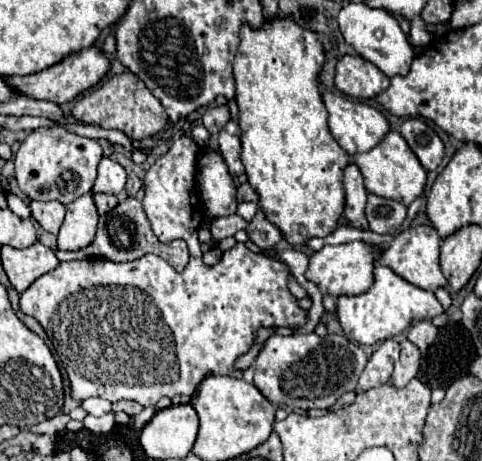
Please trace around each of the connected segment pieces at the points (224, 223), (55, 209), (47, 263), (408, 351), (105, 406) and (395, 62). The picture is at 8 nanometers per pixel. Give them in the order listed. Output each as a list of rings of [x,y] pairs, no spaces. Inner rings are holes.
[[[229,215],[229,217],[219,217],[211,221],[211,237],[213,243],[219,243],[231,235],[235,235],[239,229],[245,229],[247,221],[243,221],[239,215]]]
[[[31,201],[29,203],[31,215],[33,219],[47,231],[57,235],[61,225],[63,225],[63,217],[65,217],[65,207],[59,201]]]
[[[39,241],[21,251],[5,245],[1,247],[1,259],[5,263],[5,273],[11,285],[19,293],[23,293],[37,277],[53,271],[59,265],[55,253]]]
[[[403,339],[401,341],[401,357],[395,363],[395,371],[393,371],[393,377],[391,377],[395,387],[405,387],[417,375],[419,359],[421,359],[419,349],[411,341]]]
[[[91,397],[91,399],[85,399],[81,403],[81,407],[89,413],[89,415],[105,415],[105,413],[111,413],[113,409],[113,403],[103,399],[103,397]]]
[[[351,3],[339,11],[337,21],[339,21],[339,29],[341,29],[345,41],[355,47],[357,55],[361,55],[363,59],[377,65],[387,77],[395,77],[395,75],[403,77],[411,71],[411,63],[415,59],[413,47],[409,45],[407,37],[403,35],[399,23],[395,23],[395,19],[387,11],[371,9],[365,3]]]

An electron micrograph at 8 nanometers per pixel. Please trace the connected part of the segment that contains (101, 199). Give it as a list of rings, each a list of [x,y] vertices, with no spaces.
[[[99,193],[99,195],[93,195],[93,199],[95,199],[95,205],[99,209],[99,215],[105,215],[107,211],[111,211],[117,205],[117,197],[115,195]]]

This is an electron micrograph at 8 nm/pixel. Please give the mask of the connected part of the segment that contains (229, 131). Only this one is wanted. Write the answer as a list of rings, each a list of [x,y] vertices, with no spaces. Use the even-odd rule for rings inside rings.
[[[229,121],[221,133],[219,133],[219,151],[229,167],[229,173],[231,175],[239,175],[243,173],[243,163],[241,163],[241,141],[239,141],[239,125],[235,121]]]

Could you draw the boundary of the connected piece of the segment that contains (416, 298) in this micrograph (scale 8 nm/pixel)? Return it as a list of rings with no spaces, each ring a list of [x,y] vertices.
[[[375,263],[373,285],[365,293],[353,295],[353,297],[343,295],[337,301],[337,319],[347,339],[361,345],[375,345],[377,341],[385,341],[409,329],[413,319],[415,321],[433,319],[441,313],[443,313],[443,307],[439,305],[439,301],[431,291],[425,291],[407,283],[405,279],[395,275],[389,267],[383,267],[379,263]]]

